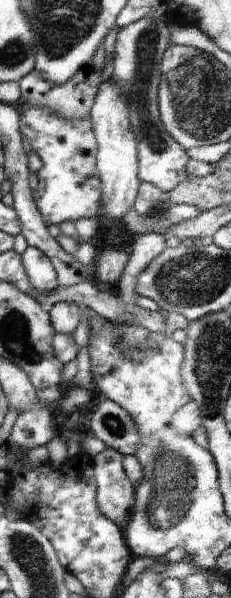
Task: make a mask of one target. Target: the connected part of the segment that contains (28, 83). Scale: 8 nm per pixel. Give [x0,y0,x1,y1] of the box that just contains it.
[18,64,102,120]

